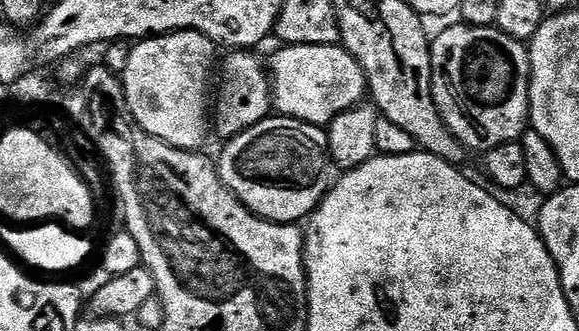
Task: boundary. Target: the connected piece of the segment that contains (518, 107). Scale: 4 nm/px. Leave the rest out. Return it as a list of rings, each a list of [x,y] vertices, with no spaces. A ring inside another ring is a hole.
[[[455,21],[431,43],[431,96],[443,123],[468,152],[485,153],[497,145],[514,143],[529,127],[531,110],[531,52],[528,44],[514,39],[498,27],[474,27]]]

